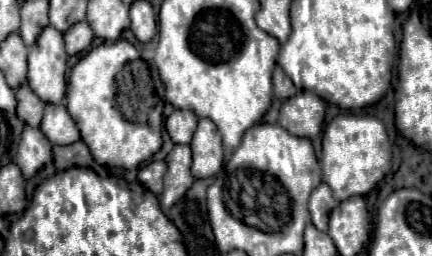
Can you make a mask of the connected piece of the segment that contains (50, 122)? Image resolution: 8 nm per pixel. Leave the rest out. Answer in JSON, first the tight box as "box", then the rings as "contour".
{"box":[41,105,79,145],"contour":[[[45,105],[41,131],[53,145],[69,145],[79,141],[79,129],[67,113],[65,105]]]}

